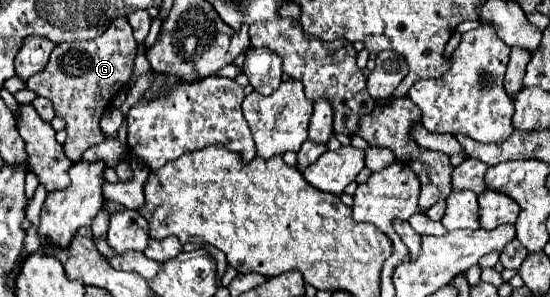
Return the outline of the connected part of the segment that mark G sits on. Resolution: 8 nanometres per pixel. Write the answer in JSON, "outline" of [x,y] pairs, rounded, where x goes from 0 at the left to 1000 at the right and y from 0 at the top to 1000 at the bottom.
{"outline":[[[211,61],[200,94],[171,135],[156,141],[116,141],[105,148],[84,229],[47,269],[51,296],[69,323],[95,337],[102,391],[120,404],[120,485],[116,519],[142,545],[149,512],[171,485],[182,485],[189,465],[178,411],[193,364],[200,364],[204,323],[240,263],[244,195],[251,182],[251,141],[240,121],[240,88],[229,61]]]}

